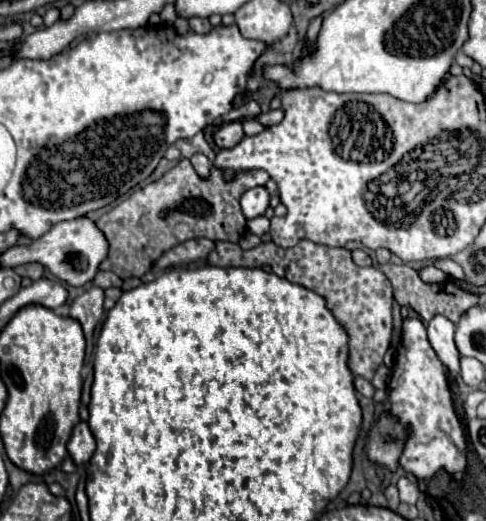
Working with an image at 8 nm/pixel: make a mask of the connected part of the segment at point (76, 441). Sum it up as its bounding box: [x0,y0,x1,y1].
[67,423,95,467]

